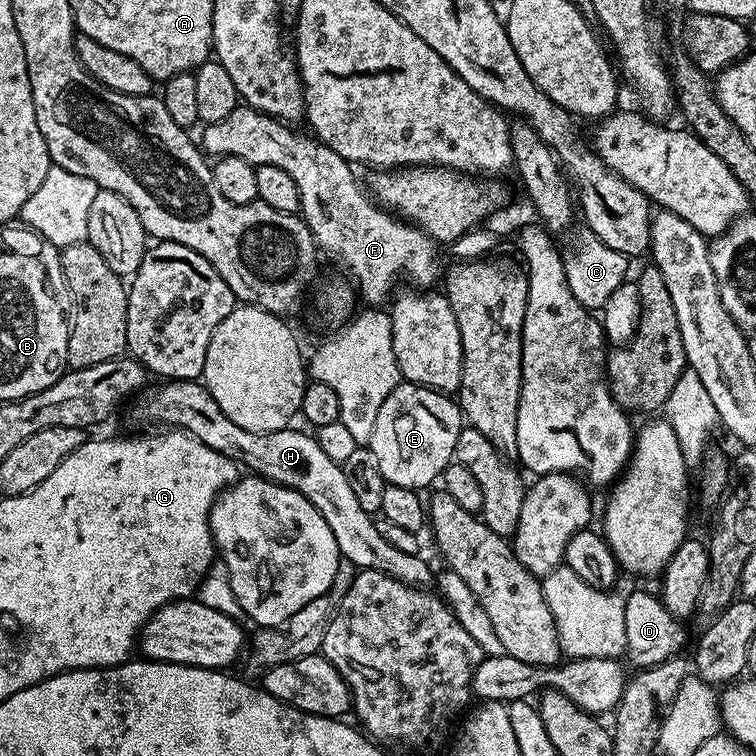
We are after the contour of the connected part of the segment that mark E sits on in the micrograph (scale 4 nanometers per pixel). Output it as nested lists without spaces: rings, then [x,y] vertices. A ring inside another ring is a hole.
[[[401,382],[390,391],[389,397],[379,407],[378,418],[375,419],[373,436],[367,443],[374,458],[378,458],[378,470],[382,470],[385,484],[406,486],[417,490],[431,489],[432,483],[439,481],[447,464],[453,463],[456,454],[458,434],[466,426],[460,405],[451,395],[438,392],[435,388],[427,388],[421,384]]]

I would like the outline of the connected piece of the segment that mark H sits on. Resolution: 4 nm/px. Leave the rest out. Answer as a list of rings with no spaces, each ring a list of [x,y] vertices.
[[[168,380],[161,384],[164,384],[161,388],[153,387],[143,397],[145,400],[140,404],[142,419],[156,424],[152,426],[175,426],[186,431],[210,446],[210,450],[218,450],[224,456],[233,457],[237,465],[244,467],[245,464],[249,473],[298,490],[298,494],[307,498],[316,507],[318,514],[326,518],[330,531],[334,533],[334,542],[338,542],[341,557],[354,562],[357,570],[381,572],[413,586],[428,586],[431,582],[432,572],[423,560],[423,555],[406,554],[406,550],[398,550],[398,546],[390,546],[390,542],[382,538],[373,513],[362,510],[350,482],[346,482],[341,461],[330,458],[330,454],[322,450],[315,435],[307,436],[306,433],[299,432],[296,426],[270,433],[244,430],[222,412],[203,383],[194,380]]]

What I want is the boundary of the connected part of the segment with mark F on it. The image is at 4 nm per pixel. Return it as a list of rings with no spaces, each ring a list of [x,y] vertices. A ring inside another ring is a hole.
[[[237,106],[230,114],[226,114],[226,118],[222,118],[222,122],[214,122],[203,129],[204,144],[202,140],[202,148],[212,158],[221,156],[246,158],[246,162],[254,165],[278,166],[280,169],[286,170],[286,174],[290,174],[290,178],[294,178],[294,186],[298,186],[299,215],[308,223],[308,228],[312,232],[312,237],[316,239],[317,245],[323,251],[325,248],[329,258],[337,260],[352,275],[351,283],[354,285],[359,299],[361,296],[365,300],[365,305],[387,305],[393,295],[392,287],[400,279],[409,280],[412,283],[409,285],[420,290],[428,290],[439,285],[442,280],[441,245],[437,241],[431,240],[415,224],[409,224],[381,208],[366,191],[365,185],[361,181],[361,185],[356,181],[356,176],[352,173],[353,165],[349,161],[343,160],[334,150],[330,150],[330,146],[326,146],[322,141],[316,139],[315,135],[303,136],[302,133],[295,132],[292,128],[295,127],[291,123],[275,120],[272,116],[262,114],[247,106]]]

